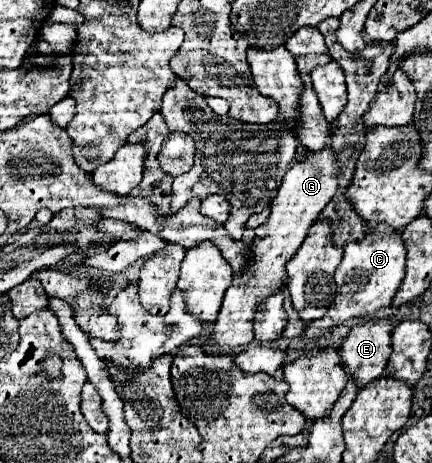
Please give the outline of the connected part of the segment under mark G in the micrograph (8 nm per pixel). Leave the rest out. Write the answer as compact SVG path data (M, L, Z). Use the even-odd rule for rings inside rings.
M331 137L327 139L327 145L321 149L321 153L305 151L303 161L295 161L293 167L287 171L275 199L271 201L269 219L255 229L257 237L251 243L253 261L251 265L247 265L247 273L233 275L233 283L225 293L219 317L213 323L213 333L211 333L215 347L235 349L249 345L255 339L253 335L255 307L263 297L283 287L287 275L285 263L297 253L303 239L307 237L307 231L317 221L321 209L329 203L329 199L337 191L337 171L339 171L339 159L335 149L331 147Z

